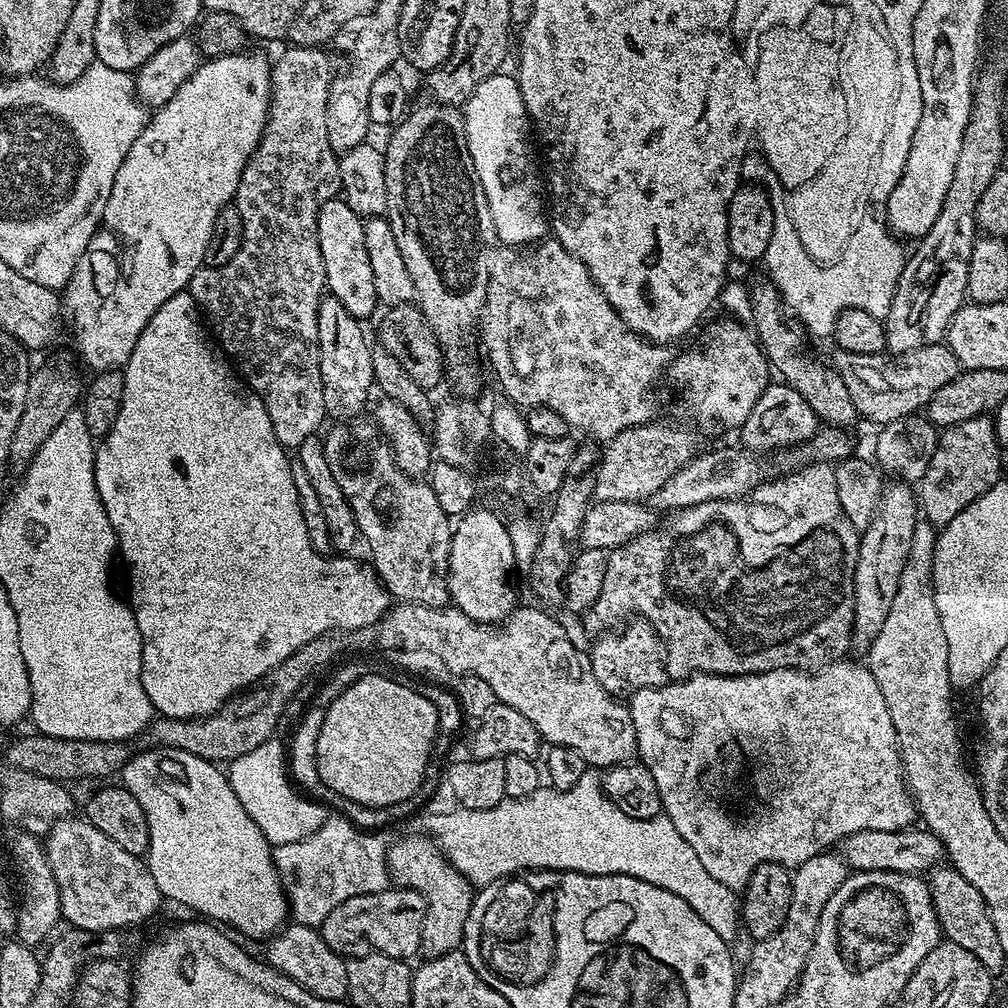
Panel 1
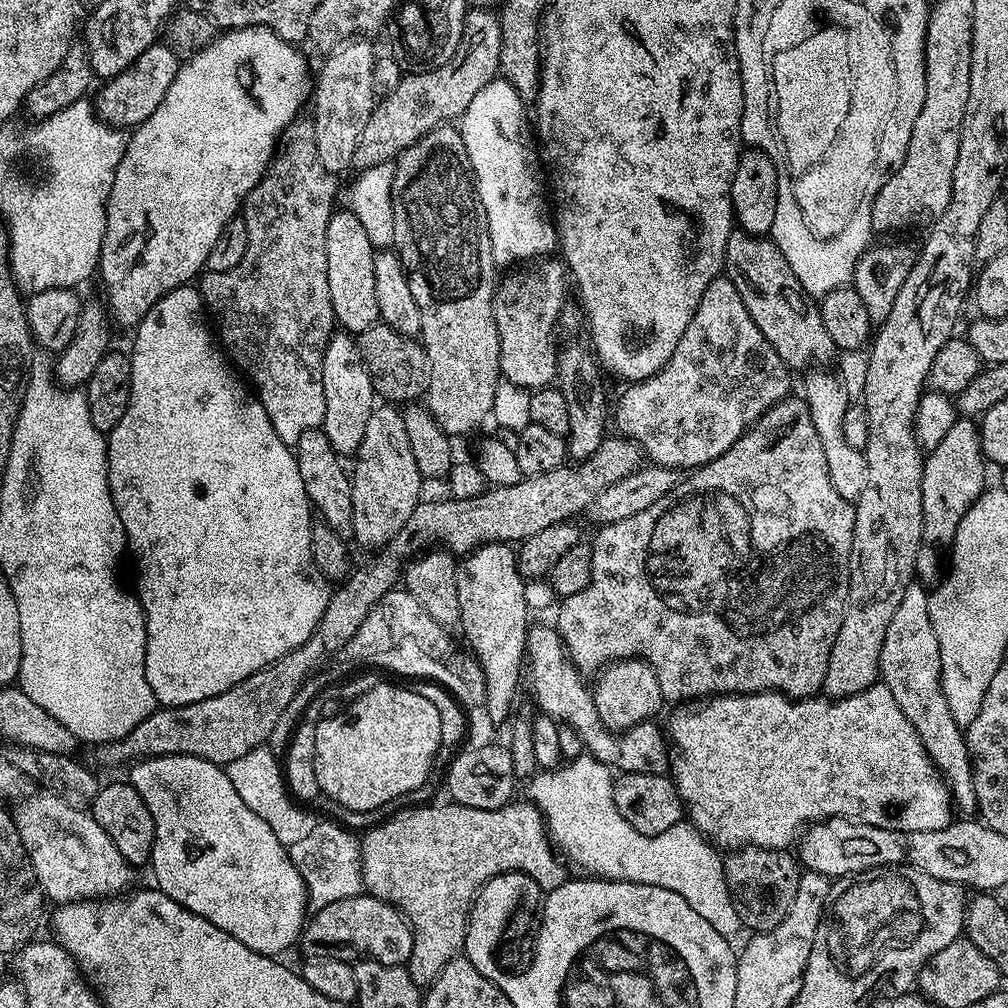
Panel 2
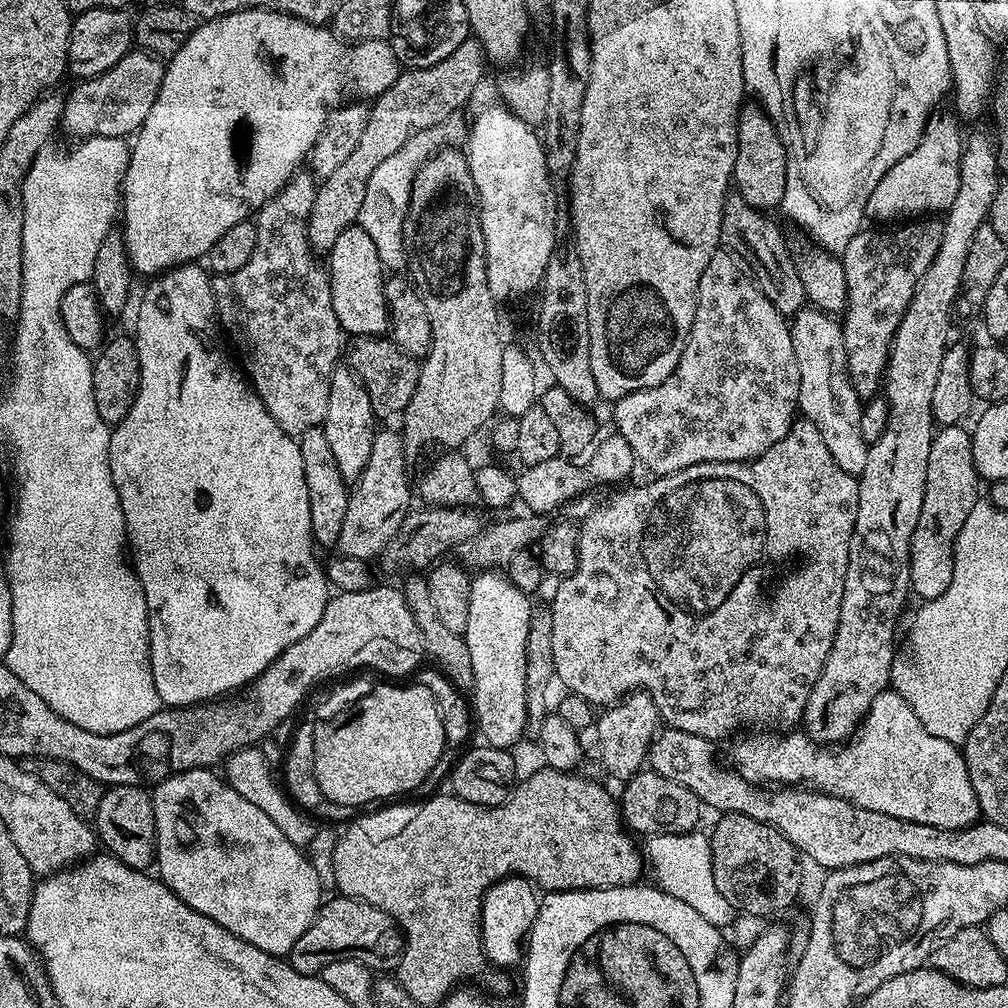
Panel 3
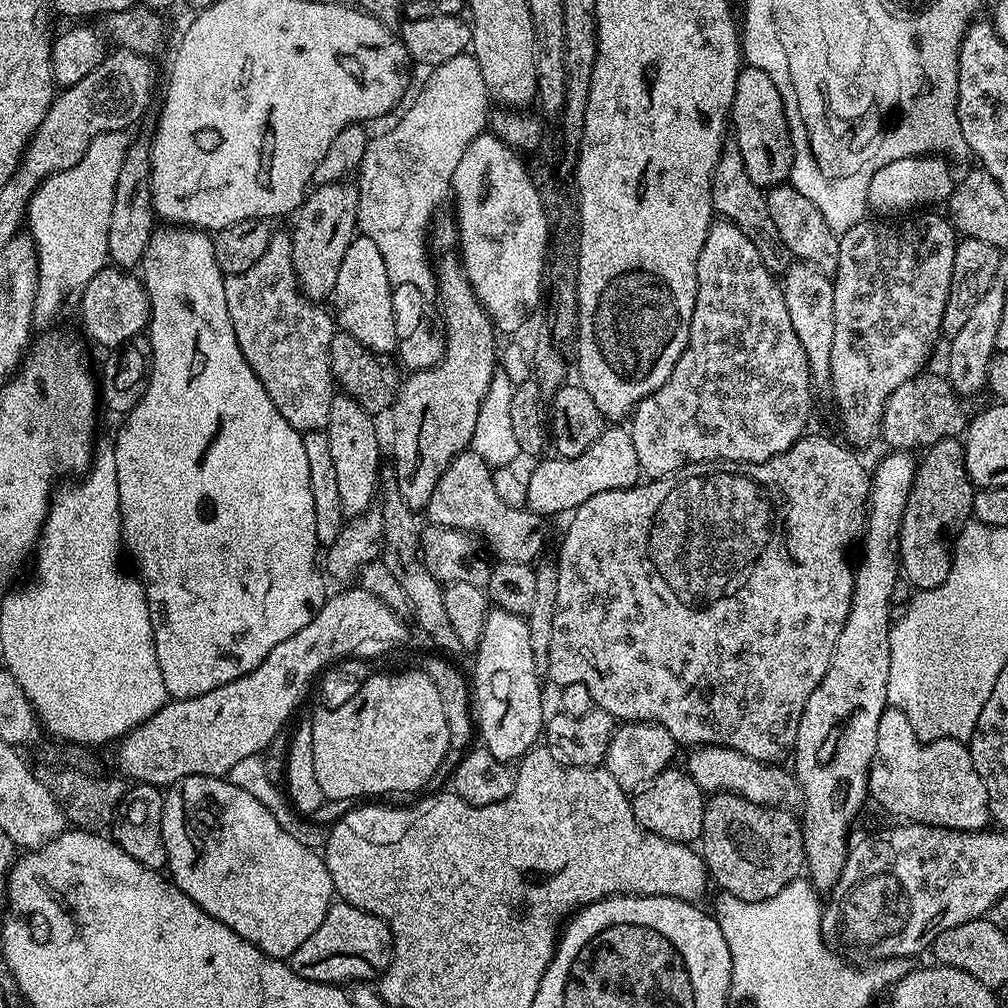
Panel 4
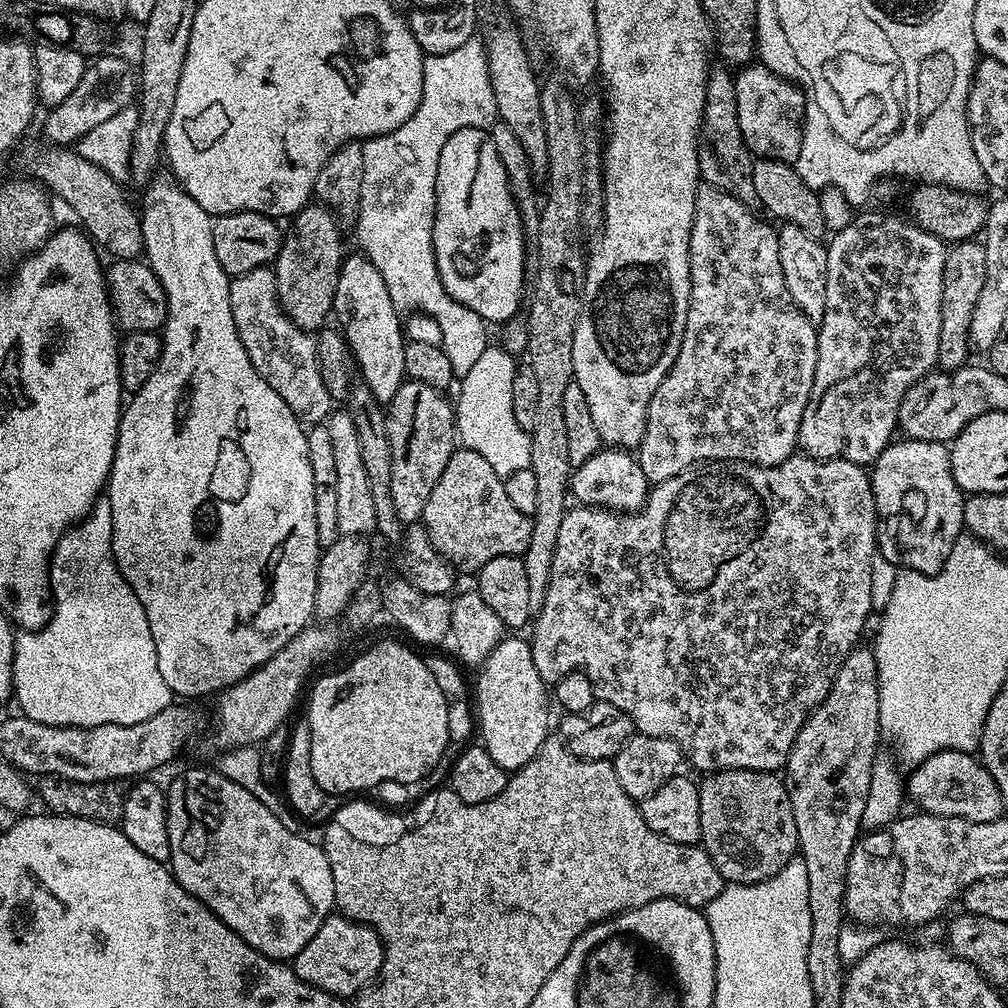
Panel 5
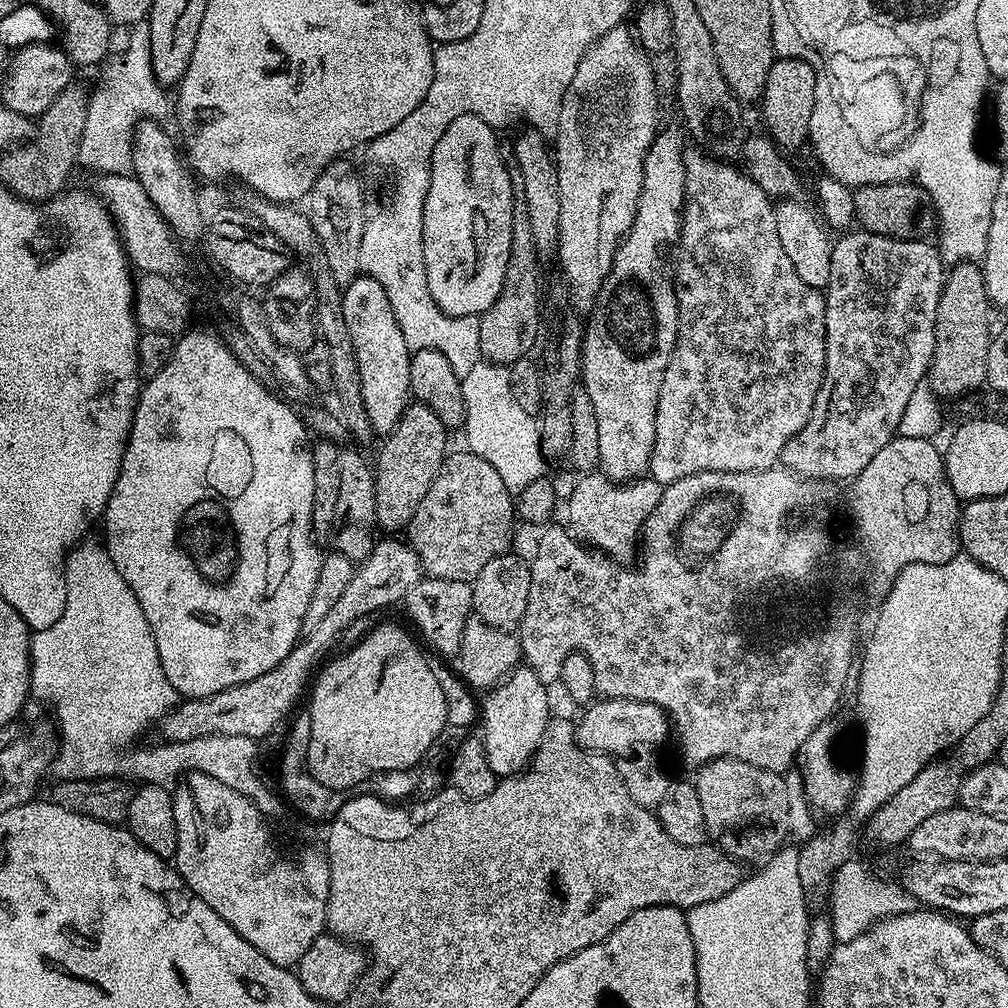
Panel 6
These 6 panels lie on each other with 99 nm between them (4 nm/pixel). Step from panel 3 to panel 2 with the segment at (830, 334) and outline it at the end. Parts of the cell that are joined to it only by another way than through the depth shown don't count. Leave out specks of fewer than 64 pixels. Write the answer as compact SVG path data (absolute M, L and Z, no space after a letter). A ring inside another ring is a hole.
M812 370L804 380L802 399L808 403L810 418L814 418L814 430L818 430L818 438L822 442L822 450L826 454L826 470L830 470L830 482L834 482L834 490L842 494L842 498L855 501L866 486L866 458L863 451L855 449L846 442L843 434L843 418L850 405L848 392L840 385L840 380L832 370Z

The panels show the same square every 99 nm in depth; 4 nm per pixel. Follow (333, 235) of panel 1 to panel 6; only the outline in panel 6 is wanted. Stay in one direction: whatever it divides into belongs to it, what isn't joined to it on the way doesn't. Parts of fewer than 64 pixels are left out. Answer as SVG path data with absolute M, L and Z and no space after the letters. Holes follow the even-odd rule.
M359 275L343 289L340 305L346 314L346 326L350 329L350 339L354 342L356 369L362 382L362 402L370 417L372 431L387 434L395 430L410 403L410 362L412 353L398 330L398 318L386 298L386 290L374 282L374 278Z

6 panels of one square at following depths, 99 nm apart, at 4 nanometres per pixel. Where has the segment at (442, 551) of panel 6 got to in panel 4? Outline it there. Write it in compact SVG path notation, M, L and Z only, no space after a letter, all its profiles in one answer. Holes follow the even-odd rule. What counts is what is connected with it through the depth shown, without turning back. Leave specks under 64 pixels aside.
M475 450L460 452L452 459L450 466L446 466L442 478L438 478L438 486L434 486L434 494L430 494L426 515L433 525L456 528L480 537L490 552L492 547L491 555L496 555L497 561L532 564L537 559L534 550L538 550L540 536L550 536L550 528L544 525L540 517L543 515L539 511L506 506L506 502L494 494L492 468Z

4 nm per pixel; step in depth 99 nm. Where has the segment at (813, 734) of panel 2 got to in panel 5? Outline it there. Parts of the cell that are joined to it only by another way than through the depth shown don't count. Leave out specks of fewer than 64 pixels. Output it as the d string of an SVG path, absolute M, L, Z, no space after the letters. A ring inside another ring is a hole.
M941 752L939 756L926 758L923 764L915 765L912 777L906 780L906 792L922 812L933 812L936 816L949 816L950 818L966 818L970 822L994 822L1005 815L1006 806L1002 802L1002 794L998 792L998 786L994 778L980 763L979 759L970 752Z

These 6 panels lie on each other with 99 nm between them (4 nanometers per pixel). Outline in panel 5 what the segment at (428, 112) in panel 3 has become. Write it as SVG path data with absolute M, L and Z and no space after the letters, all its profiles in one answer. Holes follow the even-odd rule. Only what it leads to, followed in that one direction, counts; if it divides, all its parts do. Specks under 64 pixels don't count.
M319 202L301 208L291 217L290 224L292 229L283 233L280 254L274 261L278 298L284 313L299 328L316 334L329 323L334 312L338 274L346 255L344 244L340 241L342 224L331 208Z

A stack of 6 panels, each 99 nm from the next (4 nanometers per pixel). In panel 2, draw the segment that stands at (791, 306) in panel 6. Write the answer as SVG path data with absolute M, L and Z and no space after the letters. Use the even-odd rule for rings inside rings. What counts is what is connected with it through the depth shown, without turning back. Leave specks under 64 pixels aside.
M721 274L706 286L706 294L702 294L702 302L698 302L698 310L694 310L694 318L690 318L686 334L678 338L678 346L674 346L674 354L670 354L666 366L650 378L629 383L620 401L617 404L615 401L614 428L619 435L635 440L653 465L695 470L726 454L743 432L789 395L792 380L788 375L788 365L778 358L774 346L766 342L762 330L754 326L754 318L750 318L742 294L738 294L727 275Z

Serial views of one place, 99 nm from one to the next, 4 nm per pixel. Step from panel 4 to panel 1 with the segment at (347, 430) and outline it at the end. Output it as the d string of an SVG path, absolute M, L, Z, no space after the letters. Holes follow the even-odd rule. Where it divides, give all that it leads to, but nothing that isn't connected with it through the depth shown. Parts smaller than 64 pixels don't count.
M325 295L318 306L318 388L324 392L324 404L332 412L341 412L341 417L356 418L361 415L368 391L374 388L373 345L364 337L365 325L338 302L338 298Z

